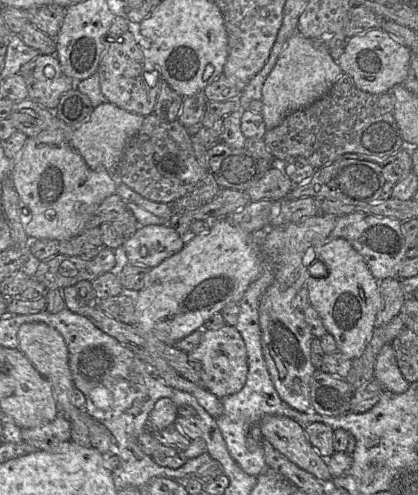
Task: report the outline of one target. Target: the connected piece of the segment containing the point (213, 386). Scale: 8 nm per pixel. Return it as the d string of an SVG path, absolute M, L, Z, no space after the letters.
M225 324L216 330L203 329L199 345L187 355L192 366L200 372L206 389L219 399L238 393L246 383L248 354L242 335L235 326Z

